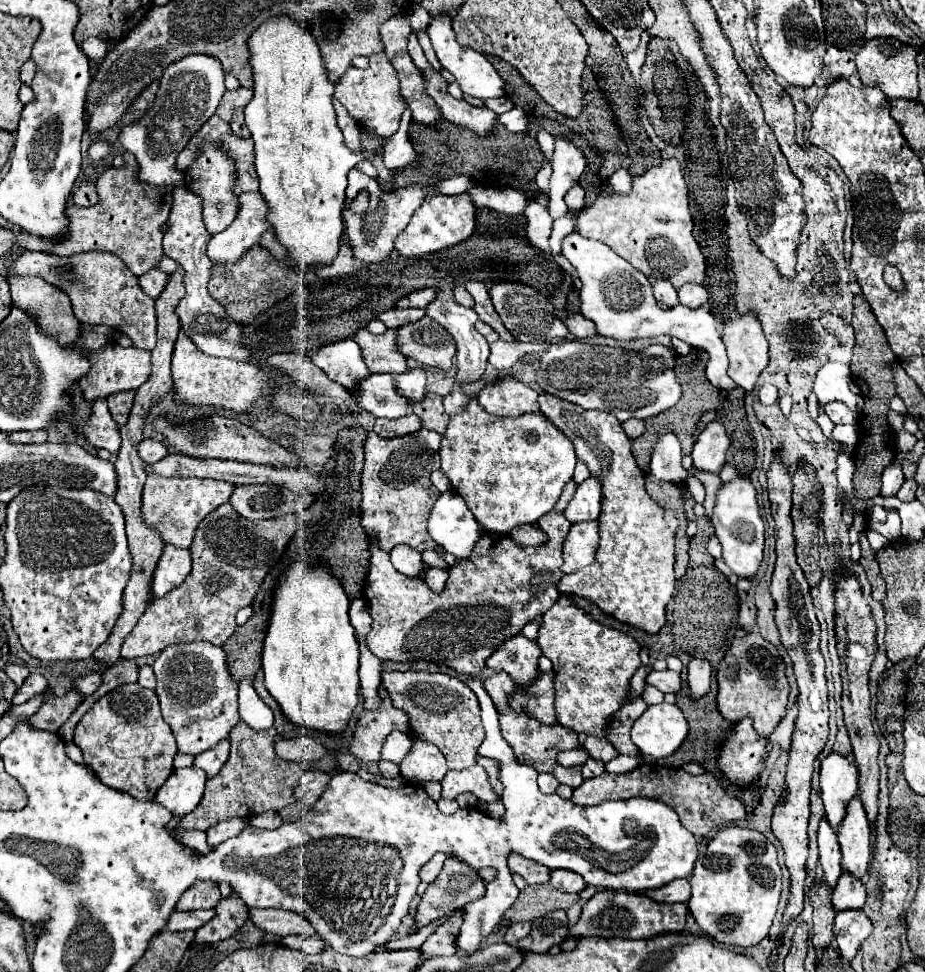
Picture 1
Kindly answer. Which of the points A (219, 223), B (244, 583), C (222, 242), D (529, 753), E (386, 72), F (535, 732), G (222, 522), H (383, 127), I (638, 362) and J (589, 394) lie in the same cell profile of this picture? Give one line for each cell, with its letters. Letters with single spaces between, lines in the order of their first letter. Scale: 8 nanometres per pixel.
A
B G
C
D F
E H
I J

